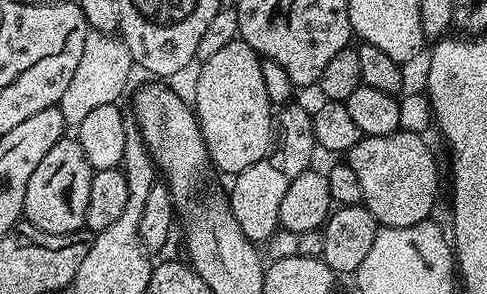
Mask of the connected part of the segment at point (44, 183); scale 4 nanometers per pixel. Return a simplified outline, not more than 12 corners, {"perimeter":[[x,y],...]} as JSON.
{"perimeter":[[59,139],[26,185],[23,218],[81,230],[92,173],[80,142]]}

